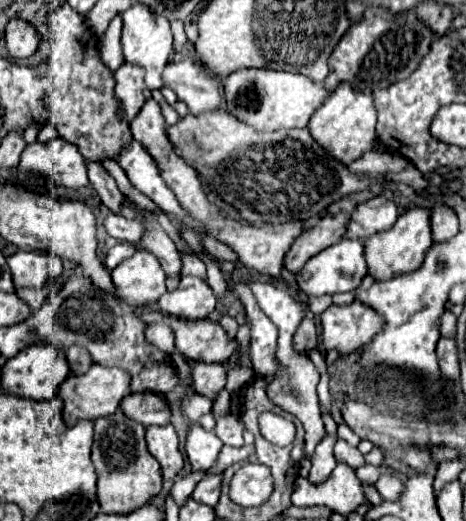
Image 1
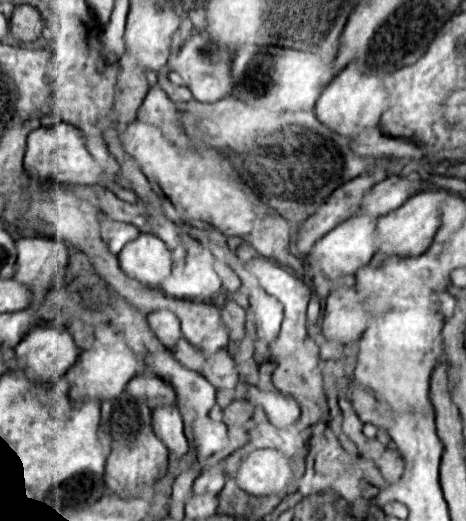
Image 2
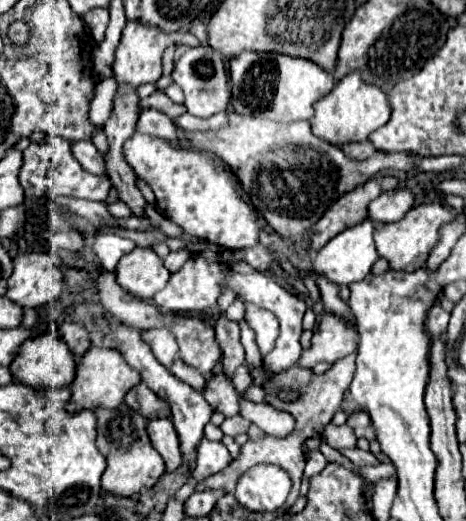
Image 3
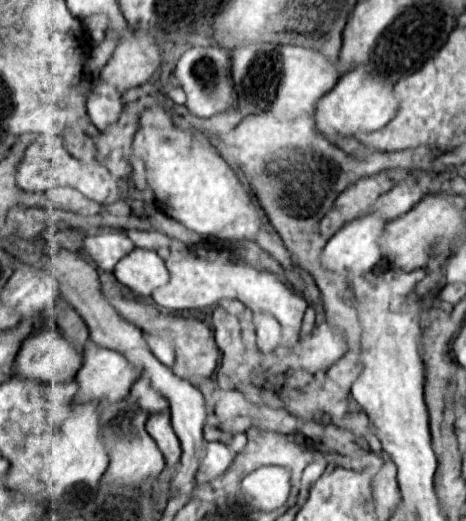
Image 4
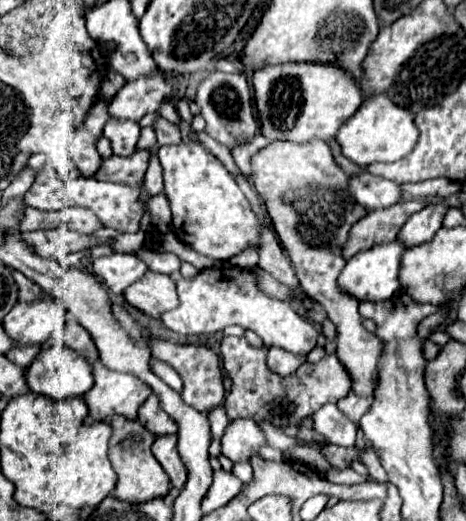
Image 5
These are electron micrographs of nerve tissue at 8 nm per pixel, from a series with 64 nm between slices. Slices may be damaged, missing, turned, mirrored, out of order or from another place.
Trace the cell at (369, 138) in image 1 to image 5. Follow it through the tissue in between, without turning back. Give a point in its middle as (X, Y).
(381, 131)

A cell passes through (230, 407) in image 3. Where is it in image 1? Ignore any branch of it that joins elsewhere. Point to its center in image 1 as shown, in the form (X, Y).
(209, 379)

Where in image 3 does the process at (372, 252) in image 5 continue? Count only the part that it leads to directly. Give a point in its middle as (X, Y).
(349, 257)

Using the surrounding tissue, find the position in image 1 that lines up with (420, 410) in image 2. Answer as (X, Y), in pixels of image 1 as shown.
(415, 425)

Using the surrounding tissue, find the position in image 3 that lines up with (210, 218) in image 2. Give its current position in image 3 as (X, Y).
(205, 233)

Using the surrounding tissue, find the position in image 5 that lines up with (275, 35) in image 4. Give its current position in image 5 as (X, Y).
(295, 64)

